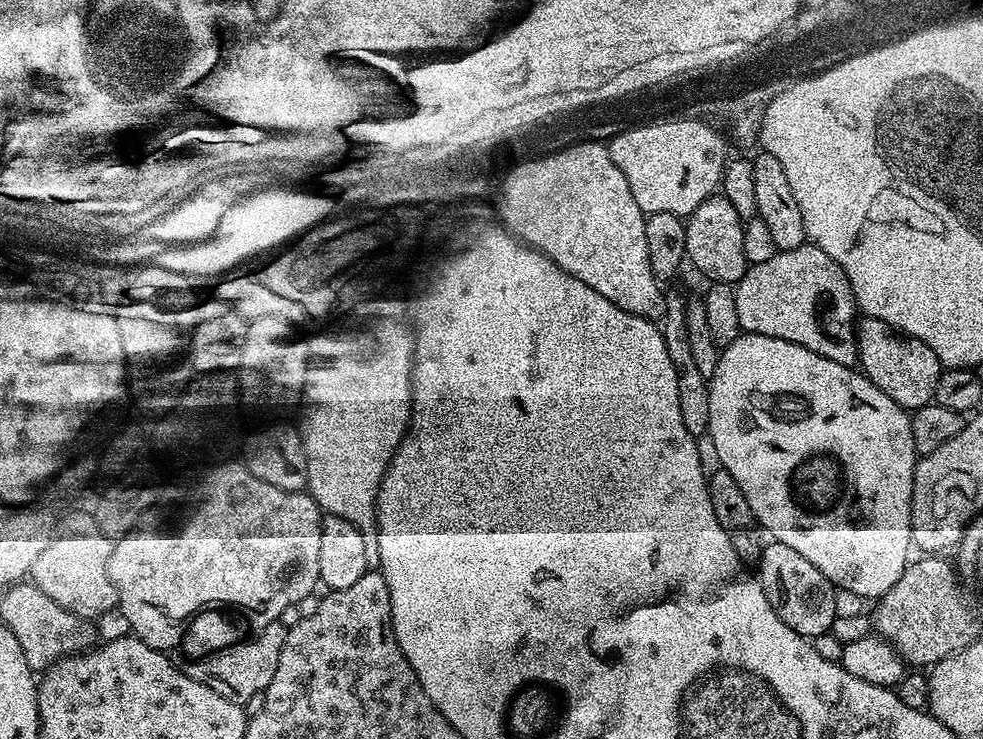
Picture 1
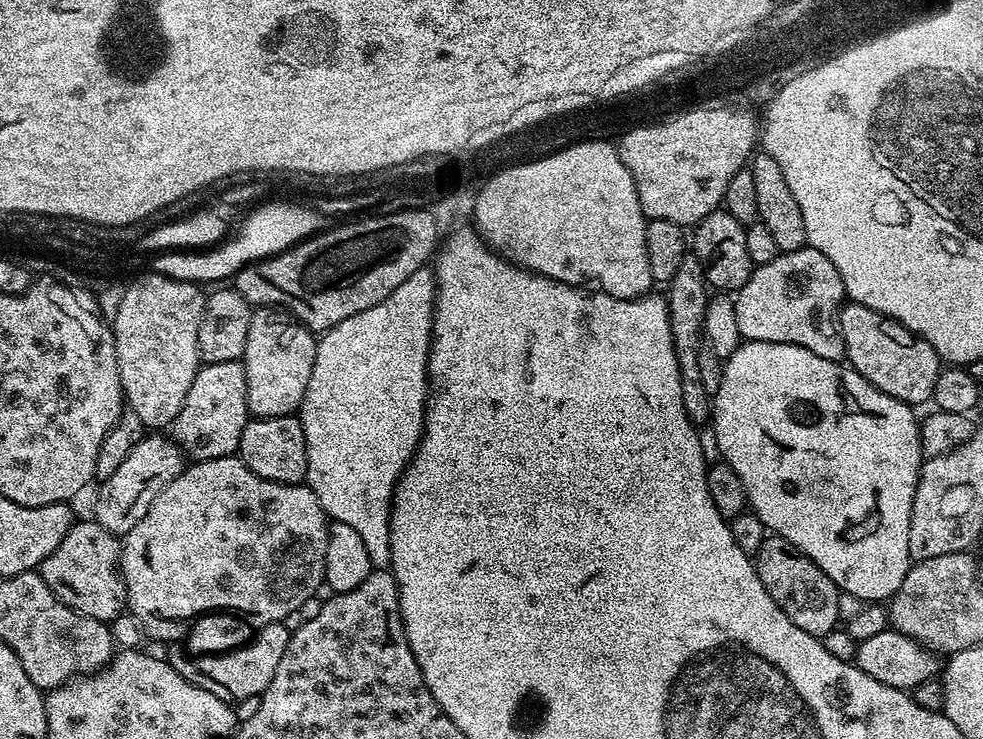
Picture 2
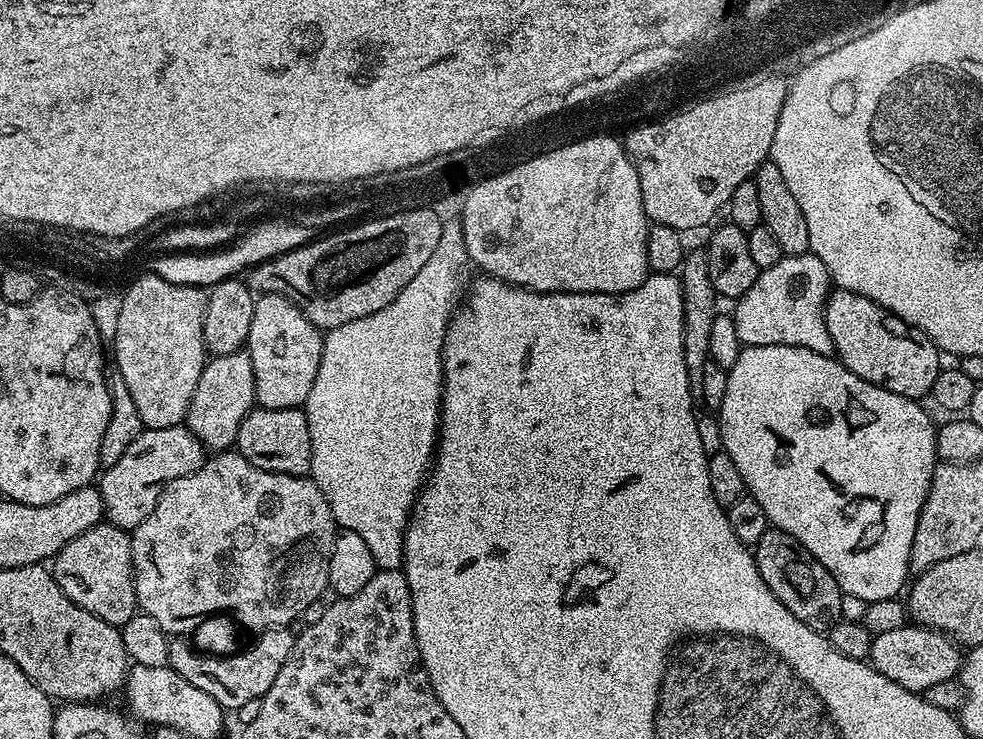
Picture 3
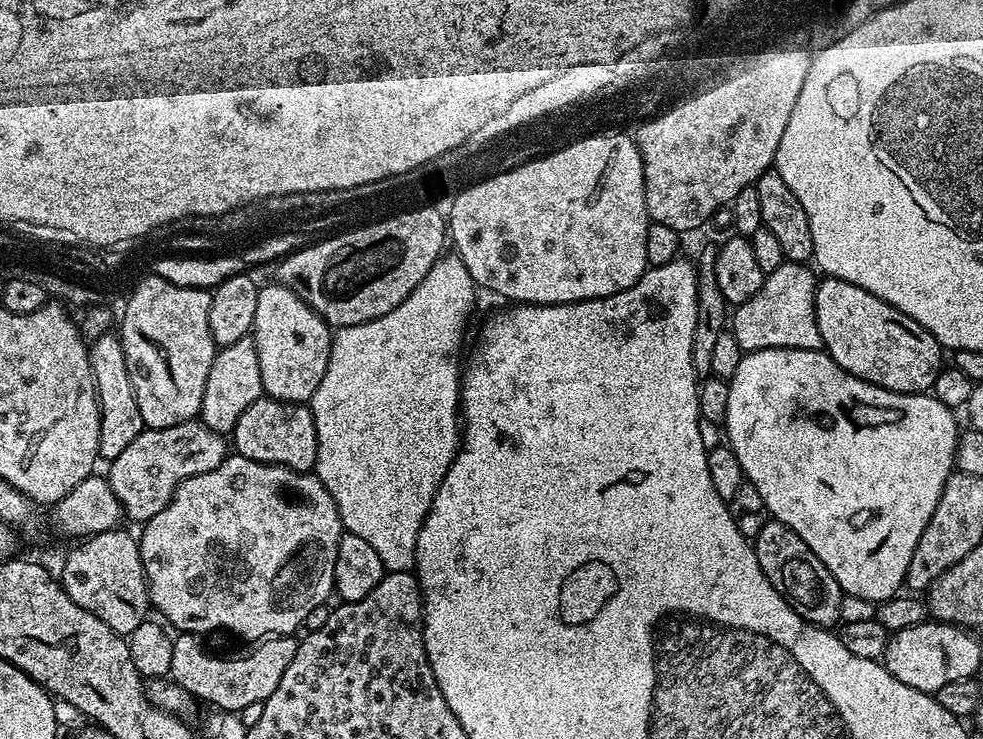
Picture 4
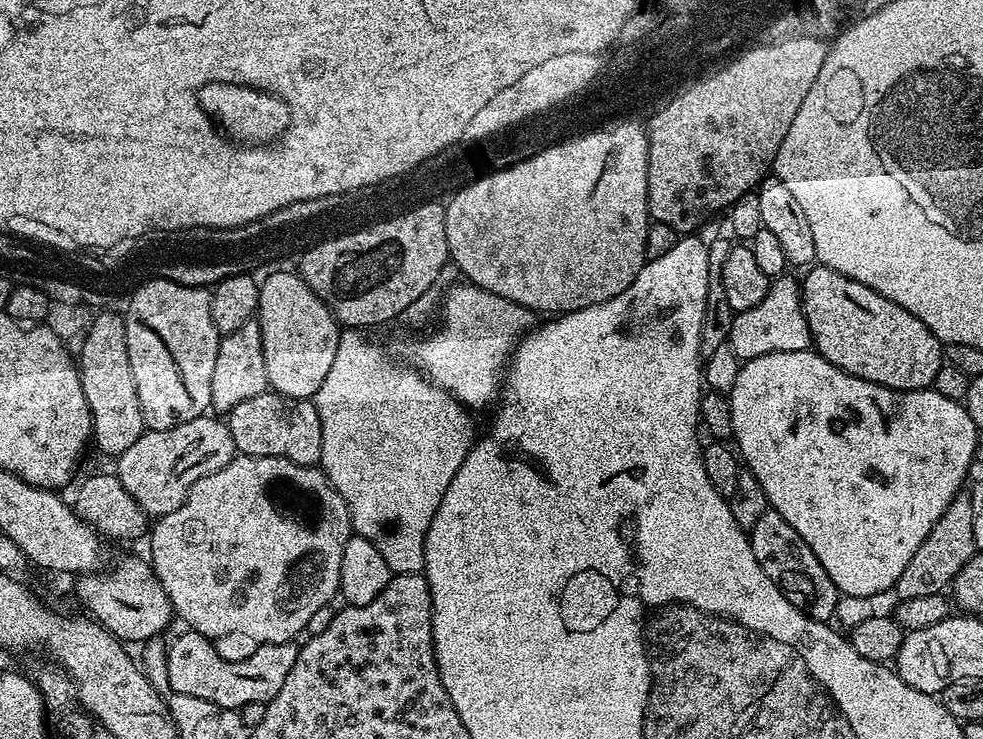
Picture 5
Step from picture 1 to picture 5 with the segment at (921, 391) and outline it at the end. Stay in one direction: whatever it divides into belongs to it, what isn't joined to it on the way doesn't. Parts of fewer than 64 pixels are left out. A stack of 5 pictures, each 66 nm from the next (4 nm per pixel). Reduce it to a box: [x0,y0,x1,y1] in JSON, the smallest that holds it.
[802,266,942,392]

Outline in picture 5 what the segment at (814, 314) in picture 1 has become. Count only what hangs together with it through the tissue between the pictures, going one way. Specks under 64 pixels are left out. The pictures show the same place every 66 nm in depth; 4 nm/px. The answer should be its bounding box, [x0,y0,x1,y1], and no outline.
[727,274,813,361]

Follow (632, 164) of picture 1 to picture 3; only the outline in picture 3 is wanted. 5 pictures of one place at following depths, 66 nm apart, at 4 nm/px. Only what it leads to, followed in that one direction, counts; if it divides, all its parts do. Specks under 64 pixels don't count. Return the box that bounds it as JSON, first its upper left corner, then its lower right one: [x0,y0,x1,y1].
[622,79,788,230]

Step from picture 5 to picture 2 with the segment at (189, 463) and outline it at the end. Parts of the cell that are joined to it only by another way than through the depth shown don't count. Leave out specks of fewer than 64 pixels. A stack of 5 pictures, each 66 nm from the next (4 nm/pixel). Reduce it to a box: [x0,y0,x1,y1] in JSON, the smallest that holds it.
[94,434,186,538]

